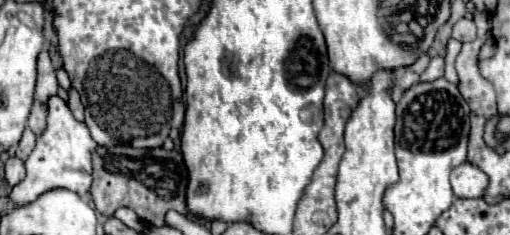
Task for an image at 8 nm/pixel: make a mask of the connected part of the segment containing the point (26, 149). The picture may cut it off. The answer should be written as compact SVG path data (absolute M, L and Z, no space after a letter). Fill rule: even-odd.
M26 127L24 129L24 135L22 135L22 139L20 139L20 143L18 143L18 147L16 147L16 157L20 157L22 161L32 153L32 149L34 149L34 145L36 145L36 135Z

